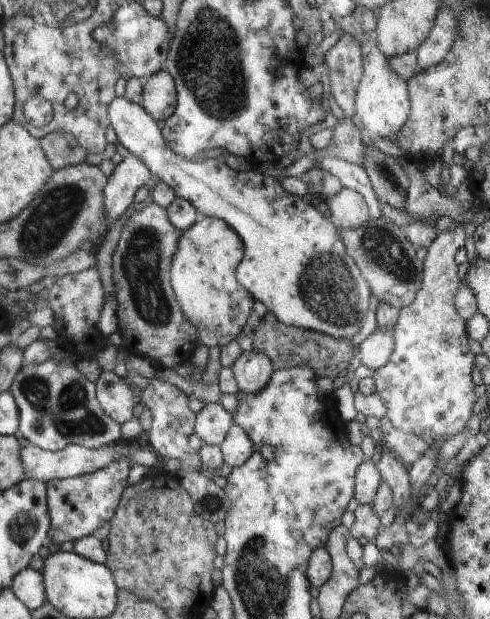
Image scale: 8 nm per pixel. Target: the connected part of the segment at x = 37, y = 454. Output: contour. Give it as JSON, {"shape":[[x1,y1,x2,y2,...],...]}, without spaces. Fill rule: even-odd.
{"shape":[[31,444,22,448,21,452,25,478,38,479,45,483,52,479,69,479,87,475,94,471,100,471,115,461,118,461,118,458,120,458,120,452,118,452,115,444,92,450,71,444,59,451,45,451]]}

